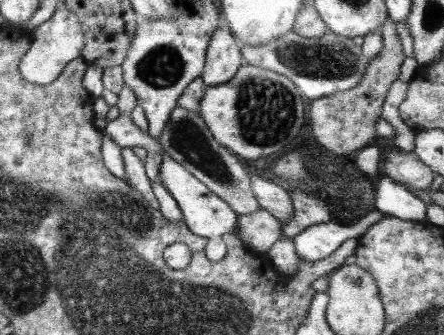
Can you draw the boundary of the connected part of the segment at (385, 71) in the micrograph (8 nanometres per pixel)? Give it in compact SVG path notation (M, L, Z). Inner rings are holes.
M387 16L380 29L382 35L382 51L369 60L368 67L362 81L352 89L342 90L310 103L310 127L312 135L324 149L336 157L343 156L348 160L354 153L364 146L373 143L376 139L376 122L381 117L382 104L386 93L393 81L400 73L405 55L400 37L398 37L397 23Z

